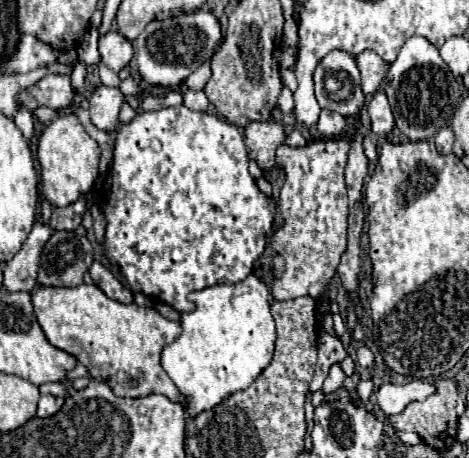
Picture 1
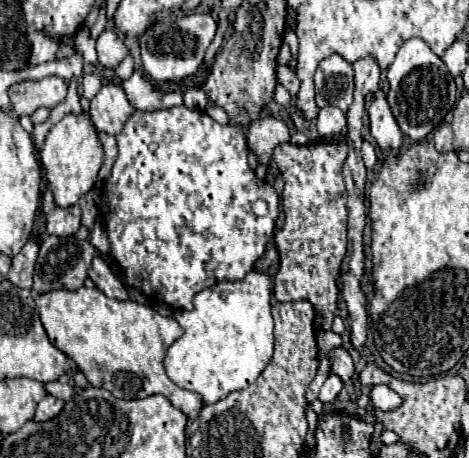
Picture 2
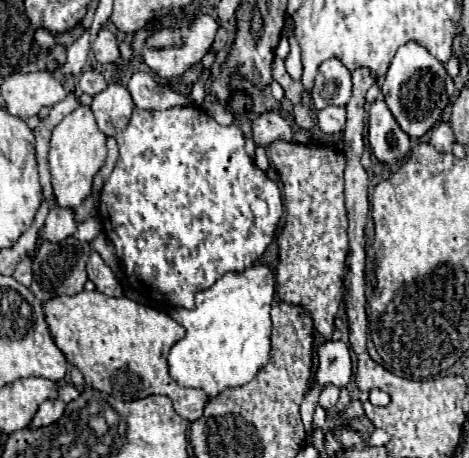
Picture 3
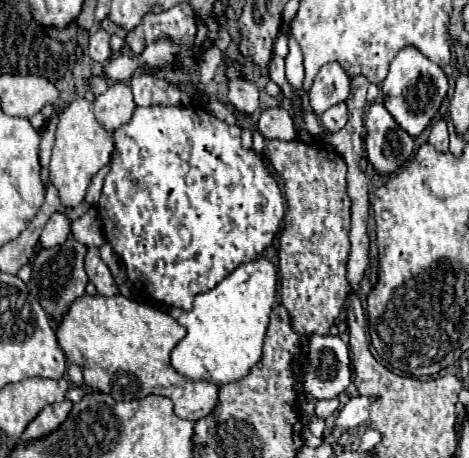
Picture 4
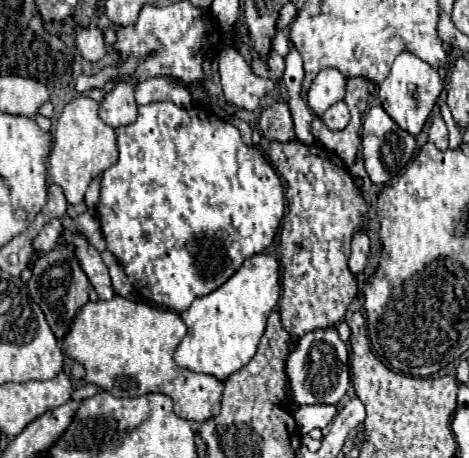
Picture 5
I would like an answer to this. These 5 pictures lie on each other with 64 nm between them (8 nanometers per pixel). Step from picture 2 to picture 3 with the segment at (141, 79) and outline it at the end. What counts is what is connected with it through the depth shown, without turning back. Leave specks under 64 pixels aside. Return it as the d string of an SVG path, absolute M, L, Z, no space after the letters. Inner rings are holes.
M148 72L132 74L128 82L132 100L142 110L164 110L172 106L186 106L188 98L180 92L174 92L166 84L158 84Z

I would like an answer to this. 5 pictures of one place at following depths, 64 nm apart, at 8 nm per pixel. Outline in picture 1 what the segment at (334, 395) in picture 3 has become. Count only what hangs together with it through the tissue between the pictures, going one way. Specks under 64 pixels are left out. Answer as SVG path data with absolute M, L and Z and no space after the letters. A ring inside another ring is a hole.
M334 364L334 366L330 368L330 374L328 374L328 376L326 376L326 380L324 380L322 392L324 392L324 394L332 394L332 392L336 392L336 390L342 386L344 378L346 378L346 376L342 374L340 364Z

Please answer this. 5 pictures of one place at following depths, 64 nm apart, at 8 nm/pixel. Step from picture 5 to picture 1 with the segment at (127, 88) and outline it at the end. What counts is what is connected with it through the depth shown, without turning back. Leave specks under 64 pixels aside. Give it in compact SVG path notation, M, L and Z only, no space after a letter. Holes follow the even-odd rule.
M98 86L90 98L90 120L98 130L114 132L118 128L118 114L124 104L124 94L118 88Z

